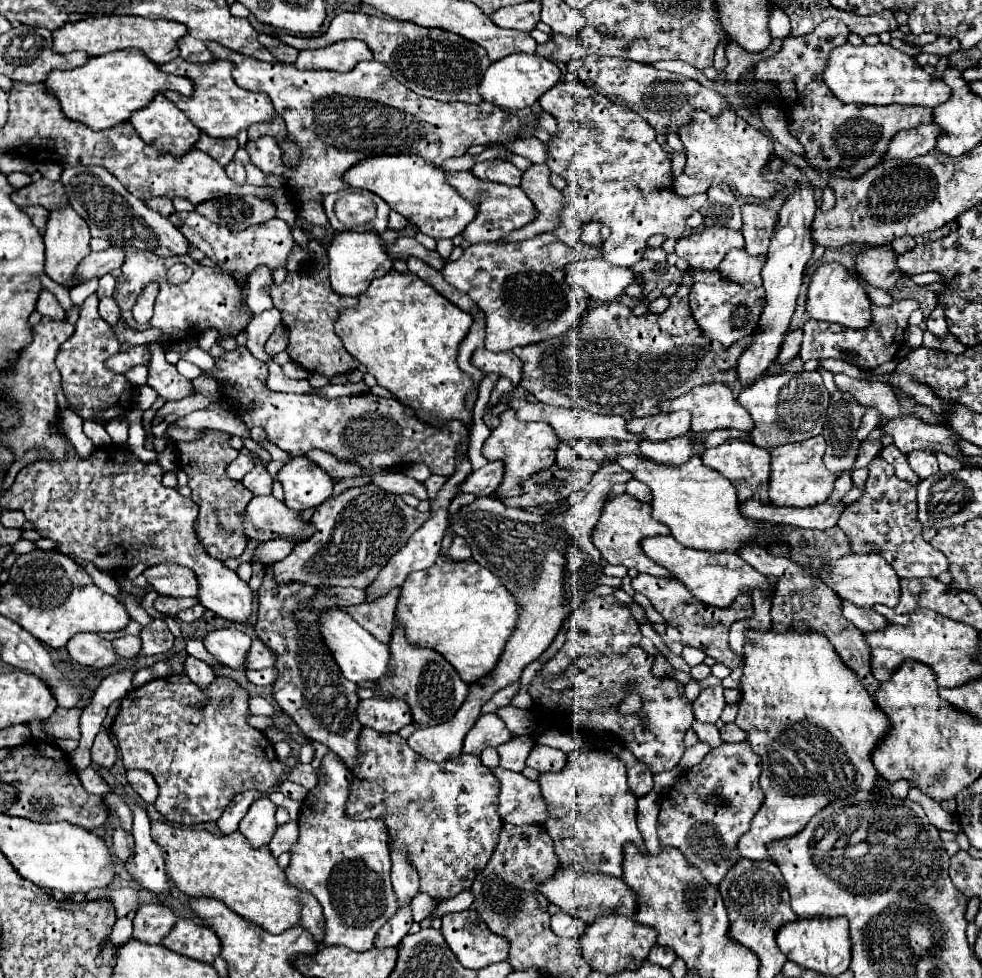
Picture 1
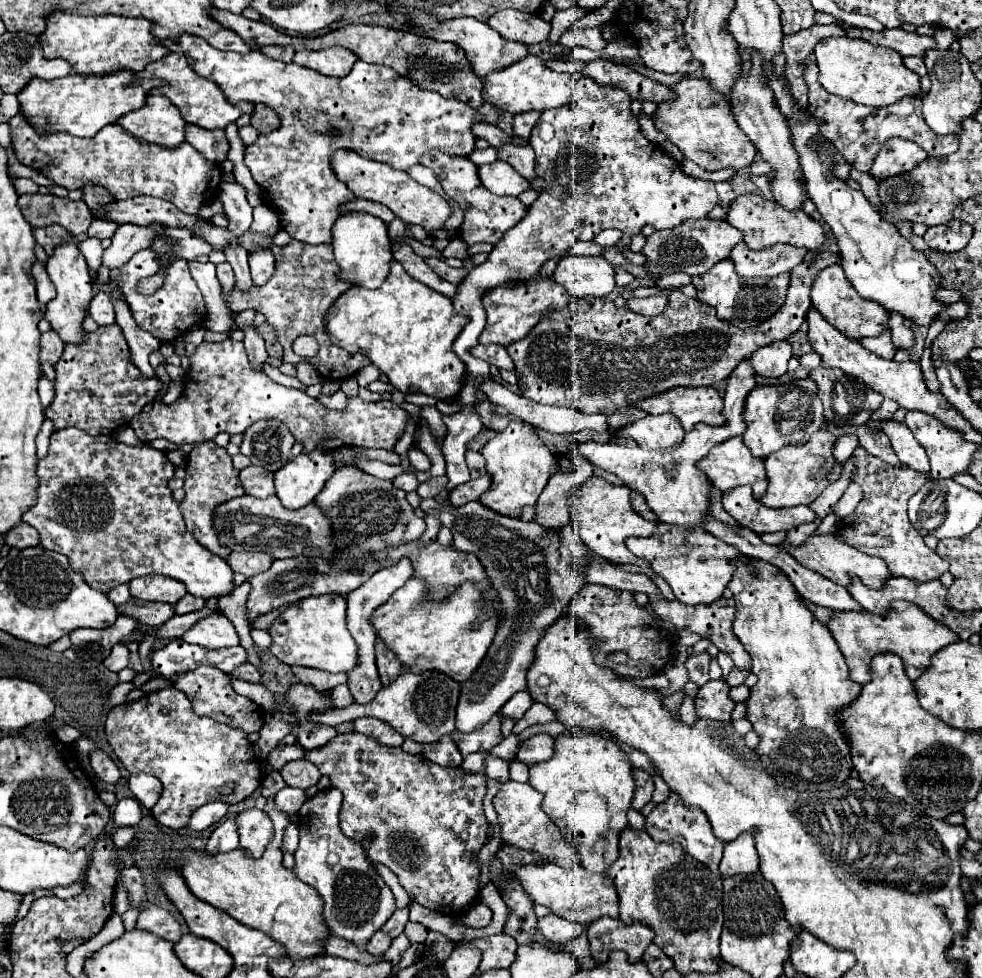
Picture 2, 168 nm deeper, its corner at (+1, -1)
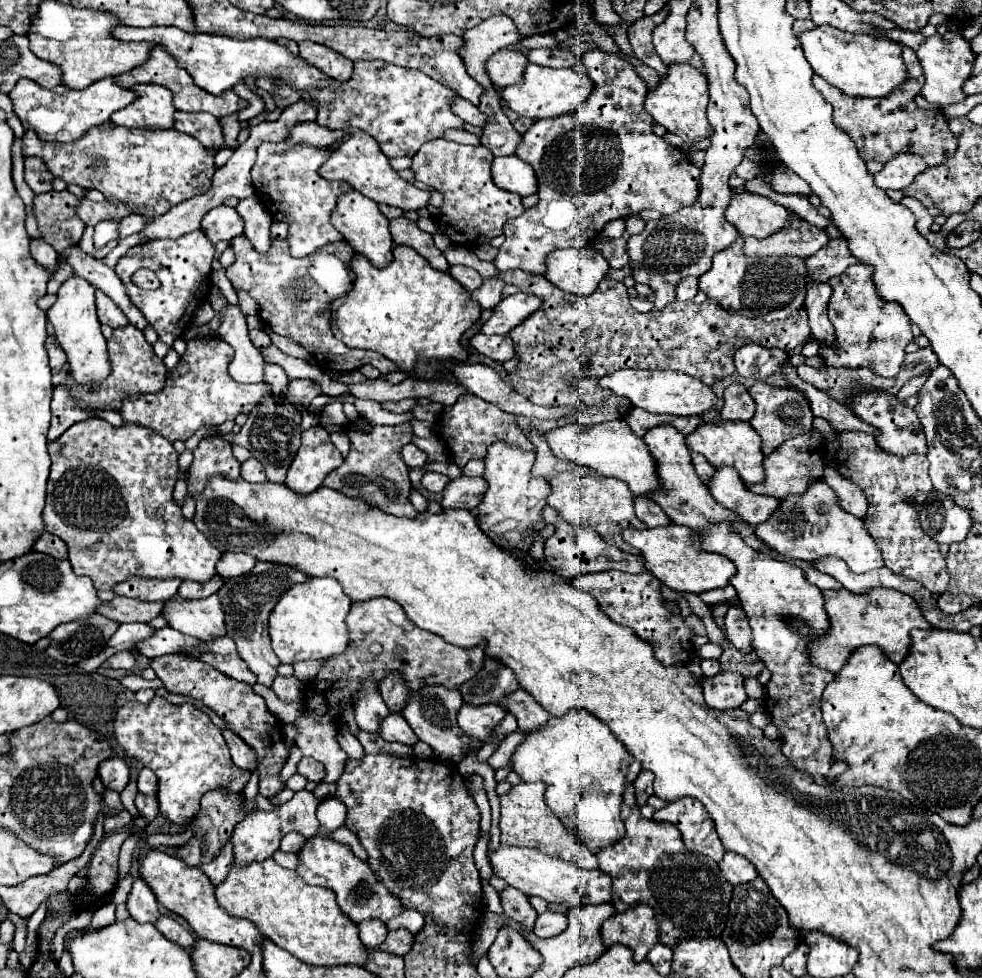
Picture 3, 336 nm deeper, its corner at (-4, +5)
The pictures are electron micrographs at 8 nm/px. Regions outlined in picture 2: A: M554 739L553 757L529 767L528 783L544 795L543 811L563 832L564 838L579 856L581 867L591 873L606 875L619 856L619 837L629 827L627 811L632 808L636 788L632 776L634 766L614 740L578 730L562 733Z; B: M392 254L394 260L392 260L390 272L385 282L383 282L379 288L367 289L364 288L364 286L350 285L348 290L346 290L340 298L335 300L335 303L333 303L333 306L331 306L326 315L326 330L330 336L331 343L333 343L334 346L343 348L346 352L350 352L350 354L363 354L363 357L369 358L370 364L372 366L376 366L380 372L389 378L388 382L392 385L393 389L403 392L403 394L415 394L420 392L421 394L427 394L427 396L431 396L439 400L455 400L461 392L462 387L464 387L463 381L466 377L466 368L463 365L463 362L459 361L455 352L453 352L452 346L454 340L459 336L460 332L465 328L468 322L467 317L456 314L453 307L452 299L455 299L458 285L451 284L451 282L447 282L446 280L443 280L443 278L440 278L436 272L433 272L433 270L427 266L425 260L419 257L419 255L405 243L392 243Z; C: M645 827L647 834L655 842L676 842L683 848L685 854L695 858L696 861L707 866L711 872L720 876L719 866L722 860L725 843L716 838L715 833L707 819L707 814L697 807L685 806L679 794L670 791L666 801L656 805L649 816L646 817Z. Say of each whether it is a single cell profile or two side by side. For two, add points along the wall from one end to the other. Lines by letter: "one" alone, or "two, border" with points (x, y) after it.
A: one
B: two, border (394, 260), (417, 280), (451, 299)
C: one

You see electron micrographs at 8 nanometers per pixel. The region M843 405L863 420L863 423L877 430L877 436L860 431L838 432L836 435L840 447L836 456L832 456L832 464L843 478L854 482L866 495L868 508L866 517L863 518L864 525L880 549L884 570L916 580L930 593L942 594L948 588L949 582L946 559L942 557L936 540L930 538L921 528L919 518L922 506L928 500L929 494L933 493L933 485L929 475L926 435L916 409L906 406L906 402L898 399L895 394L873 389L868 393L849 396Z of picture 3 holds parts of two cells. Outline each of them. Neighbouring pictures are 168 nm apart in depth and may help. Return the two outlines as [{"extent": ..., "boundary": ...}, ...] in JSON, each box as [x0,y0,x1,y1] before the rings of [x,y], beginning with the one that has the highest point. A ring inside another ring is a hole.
[{"extent":[843,390,927,456],"boundary":[[[870,390],[868,393],[856,393],[849,396],[843,403],[853,415],[858,416],[863,423],[877,430],[876,445],[883,452],[893,456],[908,456],[910,454],[927,455],[927,440],[916,409],[906,406],[906,402],[897,395],[885,391]]]},{"extent":[833,431,949,594],"boundary":[[[843,431],[837,434],[840,447],[833,458],[833,466],[843,478],[851,480],[860,487],[866,495],[868,502],[867,514],[863,518],[868,534],[874,539],[874,543],[880,549],[884,562],[884,570],[899,576],[916,580],[930,593],[942,594],[948,588],[949,573],[946,559],[942,557],[938,548],[939,544],[930,538],[921,528],[920,512],[930,493],[933,493],[933,485],[929,475],[929,463],[927,455],[910,454],[908,456],[893,456],[877,448],[875,436],[860,431]]]}]

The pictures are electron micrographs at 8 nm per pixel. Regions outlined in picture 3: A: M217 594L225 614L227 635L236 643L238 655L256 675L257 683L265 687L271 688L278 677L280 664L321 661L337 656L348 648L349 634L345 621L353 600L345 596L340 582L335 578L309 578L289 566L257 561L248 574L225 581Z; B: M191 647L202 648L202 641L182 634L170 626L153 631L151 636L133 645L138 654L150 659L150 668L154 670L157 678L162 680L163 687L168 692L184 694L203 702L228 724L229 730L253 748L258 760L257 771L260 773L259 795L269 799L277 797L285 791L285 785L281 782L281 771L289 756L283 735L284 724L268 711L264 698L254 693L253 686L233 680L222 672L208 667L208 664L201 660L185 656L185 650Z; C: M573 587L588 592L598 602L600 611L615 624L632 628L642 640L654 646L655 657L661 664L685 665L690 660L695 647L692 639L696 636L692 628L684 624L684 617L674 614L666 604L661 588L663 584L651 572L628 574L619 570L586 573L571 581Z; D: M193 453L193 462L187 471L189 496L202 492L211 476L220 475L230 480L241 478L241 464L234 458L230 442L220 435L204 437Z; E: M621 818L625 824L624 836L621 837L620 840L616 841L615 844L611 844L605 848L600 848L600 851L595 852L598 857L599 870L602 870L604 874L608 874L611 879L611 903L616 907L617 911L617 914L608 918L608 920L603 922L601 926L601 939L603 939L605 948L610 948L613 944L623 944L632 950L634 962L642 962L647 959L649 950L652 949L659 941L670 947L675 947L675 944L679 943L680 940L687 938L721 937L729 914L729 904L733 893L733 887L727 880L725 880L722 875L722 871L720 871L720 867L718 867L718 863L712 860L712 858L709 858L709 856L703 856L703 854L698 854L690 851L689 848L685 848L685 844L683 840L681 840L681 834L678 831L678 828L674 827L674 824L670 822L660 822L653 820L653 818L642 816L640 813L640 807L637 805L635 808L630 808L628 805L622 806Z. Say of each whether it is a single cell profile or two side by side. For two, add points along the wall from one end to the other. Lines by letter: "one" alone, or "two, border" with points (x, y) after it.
A: two, border (309, 578), (294, 583), (269, 612), (267, 625), (270, 645), (281, 663)
B: two, border (183, 654), (181, 652), (164, 654), (153, 657), (150, 660)
C: one
D: one
E: two, border (617, 913), (640, 902), (644, 903), (655, 913), (657, 937), (659, 940)

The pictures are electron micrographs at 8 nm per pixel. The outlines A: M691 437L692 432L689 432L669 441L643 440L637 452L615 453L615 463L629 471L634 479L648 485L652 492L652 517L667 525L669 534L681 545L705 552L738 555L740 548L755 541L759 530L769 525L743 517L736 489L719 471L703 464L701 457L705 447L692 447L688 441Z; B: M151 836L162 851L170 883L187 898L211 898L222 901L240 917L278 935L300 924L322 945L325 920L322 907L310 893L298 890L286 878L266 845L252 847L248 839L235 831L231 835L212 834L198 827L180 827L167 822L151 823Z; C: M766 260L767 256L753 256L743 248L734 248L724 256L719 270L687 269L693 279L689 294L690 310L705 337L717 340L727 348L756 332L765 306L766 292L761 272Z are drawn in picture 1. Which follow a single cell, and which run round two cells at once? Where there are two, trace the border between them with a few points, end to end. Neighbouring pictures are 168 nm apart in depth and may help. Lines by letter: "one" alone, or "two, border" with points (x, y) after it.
A: two, border (697, 449), (681, 464), (656, 463), (637, 451)
B: two, border (301, 890), (299, 893), (299, 923)
C: two, border (719, 269), (719, 273), (722, 276), (735, 280), (747, 289), (762, 286)

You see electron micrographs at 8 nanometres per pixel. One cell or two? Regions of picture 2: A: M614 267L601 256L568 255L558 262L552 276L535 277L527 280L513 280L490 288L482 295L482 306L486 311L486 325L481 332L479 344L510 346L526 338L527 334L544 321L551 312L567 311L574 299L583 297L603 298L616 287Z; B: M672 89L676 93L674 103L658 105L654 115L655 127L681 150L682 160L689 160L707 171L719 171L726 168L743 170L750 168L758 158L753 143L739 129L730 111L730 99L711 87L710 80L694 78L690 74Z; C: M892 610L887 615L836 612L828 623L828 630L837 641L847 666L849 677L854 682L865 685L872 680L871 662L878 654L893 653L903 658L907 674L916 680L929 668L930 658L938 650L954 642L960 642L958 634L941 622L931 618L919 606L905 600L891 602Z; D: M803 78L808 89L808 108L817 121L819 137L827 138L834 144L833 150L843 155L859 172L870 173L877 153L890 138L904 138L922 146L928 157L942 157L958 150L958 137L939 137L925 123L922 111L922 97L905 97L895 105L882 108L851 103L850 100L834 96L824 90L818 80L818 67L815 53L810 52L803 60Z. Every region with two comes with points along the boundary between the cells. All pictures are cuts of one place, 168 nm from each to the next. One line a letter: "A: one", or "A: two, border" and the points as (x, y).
A: two, border (552, 275), (562, 286), (574, 298)
B: one
C: one
D: one

